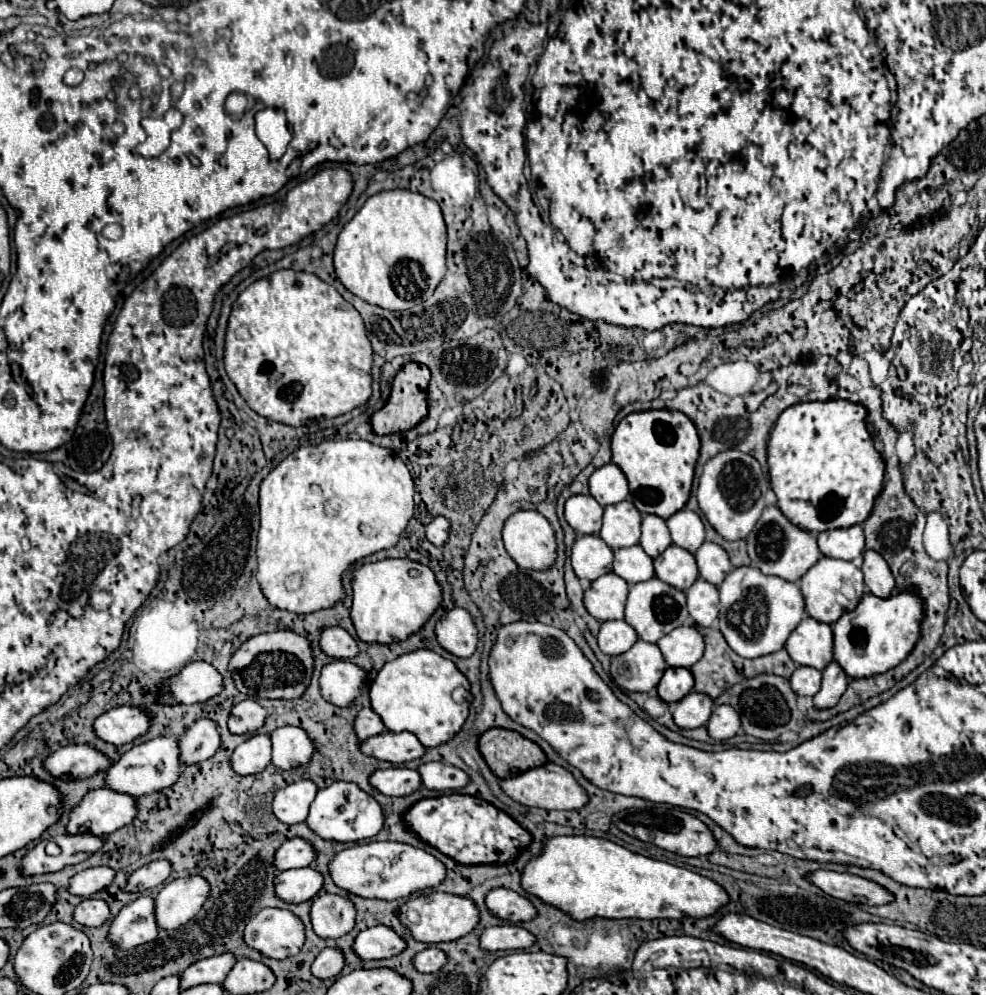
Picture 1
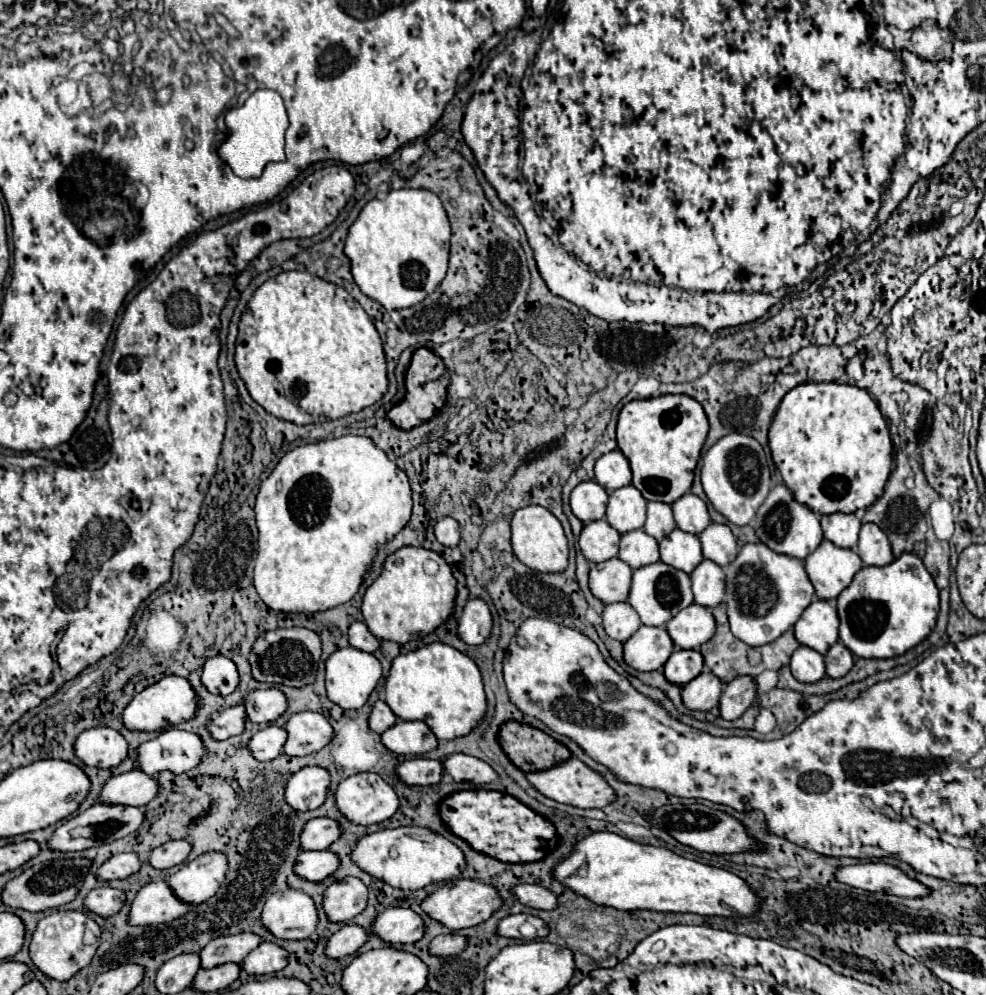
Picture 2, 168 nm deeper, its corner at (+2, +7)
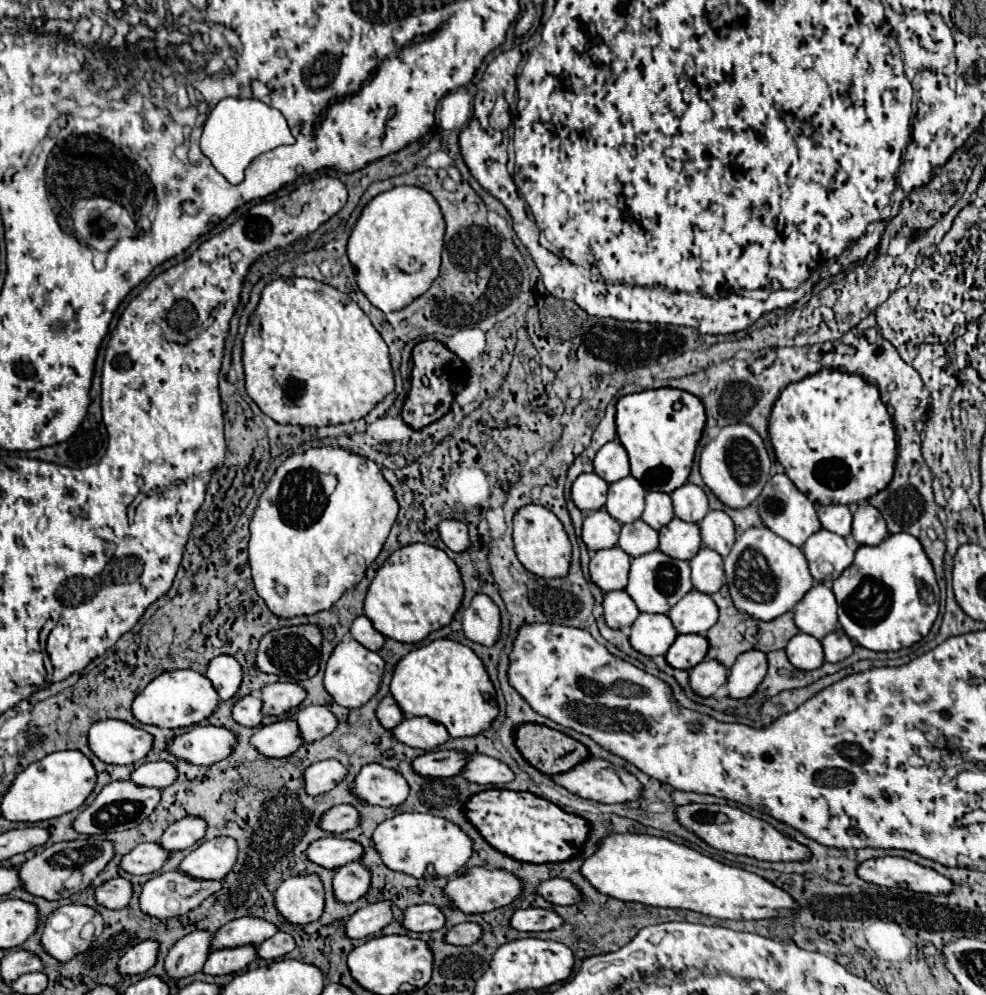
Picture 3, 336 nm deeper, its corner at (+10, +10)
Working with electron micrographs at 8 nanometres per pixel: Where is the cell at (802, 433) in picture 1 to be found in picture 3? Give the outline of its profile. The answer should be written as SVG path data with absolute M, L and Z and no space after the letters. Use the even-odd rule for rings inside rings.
M820 369L796 383L790 383L776 399L770 415L770 441L776 459L782 463L790 481L808 493L808 499L820 505L860 503L882 491L894 475L896 465L896 429L876 385L860 375L838 369Z

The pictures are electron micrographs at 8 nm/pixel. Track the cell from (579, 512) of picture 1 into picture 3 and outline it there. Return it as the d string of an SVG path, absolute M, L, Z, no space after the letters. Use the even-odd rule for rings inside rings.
M582 473L572 485L572 501L580 511L594 511L604 507L608 483L596 473Z

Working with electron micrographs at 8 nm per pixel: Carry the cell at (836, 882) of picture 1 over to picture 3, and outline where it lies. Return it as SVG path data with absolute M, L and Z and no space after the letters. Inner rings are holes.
M902 857L868 859L858 867L858 875L864 881L882 887L904 887L930 895L948 895L954 889L954 883L948 877Z

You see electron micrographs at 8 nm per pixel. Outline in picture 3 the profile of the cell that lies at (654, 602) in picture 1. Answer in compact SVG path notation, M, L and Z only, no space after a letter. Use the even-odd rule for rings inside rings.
M660 551L640 555L640 557L632 559L630 581L628 581L626 591L642 613L668 613L688 591L692 591L690 563L672 559Z

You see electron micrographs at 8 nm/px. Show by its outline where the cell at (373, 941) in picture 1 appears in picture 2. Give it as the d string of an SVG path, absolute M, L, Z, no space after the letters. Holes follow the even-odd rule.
M388 908L376 916L372 932L388 944L412 944L424 934L422 918L406 908Z

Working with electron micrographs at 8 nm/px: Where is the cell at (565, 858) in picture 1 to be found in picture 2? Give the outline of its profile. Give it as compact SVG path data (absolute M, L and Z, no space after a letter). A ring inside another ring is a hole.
M590 832L576 840L570 856L552 868L552 876L578 896L616 910L750 916L760 902L748 884L732 872L676 856L668 848L638 844L614 832Z

